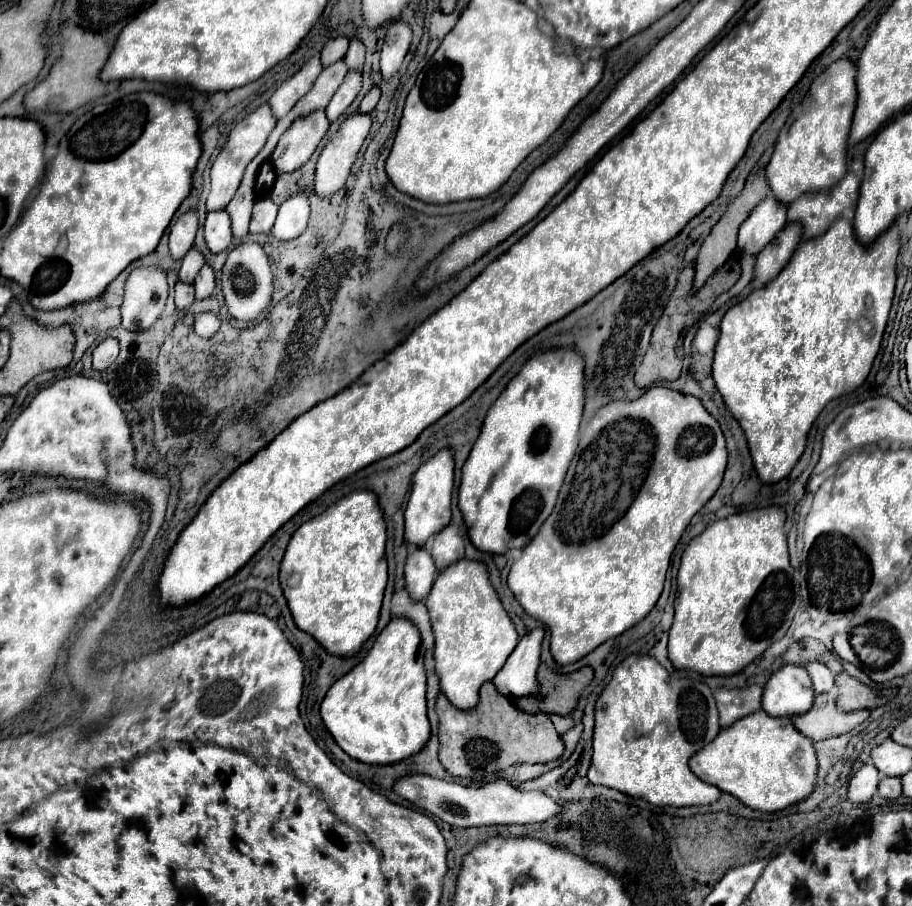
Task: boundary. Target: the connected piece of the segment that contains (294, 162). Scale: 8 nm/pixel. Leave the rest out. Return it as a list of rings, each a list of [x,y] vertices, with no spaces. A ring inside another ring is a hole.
[[[315,111],[297,119],[279,139],[271,161],[277,175],[293,173],[301,169],[321,143],[329,129],[329,121],[325,111]]]

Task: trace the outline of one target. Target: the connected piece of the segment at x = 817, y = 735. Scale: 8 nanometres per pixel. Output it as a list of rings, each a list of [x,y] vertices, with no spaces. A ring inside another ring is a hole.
[[[835,689],[829,693],[815,695],[813,707],[805,715],[791,717],[797,731],[801,731],[811,741],[823,741],[827,737],[849,733],[853,727],[857,727],[859,723],[863,723],[869,717],[867,709],[841,713],[835,707],[835,697],[837,697]]]

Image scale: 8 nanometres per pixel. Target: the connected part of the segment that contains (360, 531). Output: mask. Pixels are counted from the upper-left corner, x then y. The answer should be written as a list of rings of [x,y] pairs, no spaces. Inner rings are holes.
[[[359,489],[321,515],[303,523],[291,537],[285,557],[281,561],[281,587],[297,627],[315,637],[331,655],[351,657],[371,637],[377,627],[377,617],[387,585],[387,559],[385,559],[387,525],[377,495],[369,489]]]

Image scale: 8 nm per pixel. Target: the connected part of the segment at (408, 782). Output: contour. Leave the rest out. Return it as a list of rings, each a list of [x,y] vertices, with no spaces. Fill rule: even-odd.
[[[403,775],[393,783],[393,791],[453,827],[539,823],[561,811],[559,801],[541,791],[519,791],[507,779],[497,779],[483,787],[463,787],[461,783],[449,783],[429,775]]]

